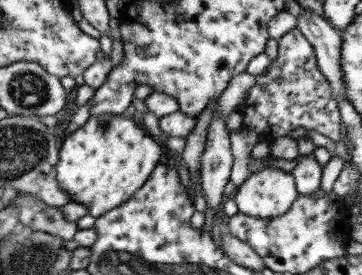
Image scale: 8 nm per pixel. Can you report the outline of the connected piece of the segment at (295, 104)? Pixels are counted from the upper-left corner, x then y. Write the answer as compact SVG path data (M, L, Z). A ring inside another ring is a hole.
M297 27L280 38L279 44L276 60L272 60L266 72L256 76L256 85L236 107L238 114L242 114L242 129L270 134L276 139L303 126L340 142L344 135L340 133L339 102L332 98L331 86L318 70L312 45Z

